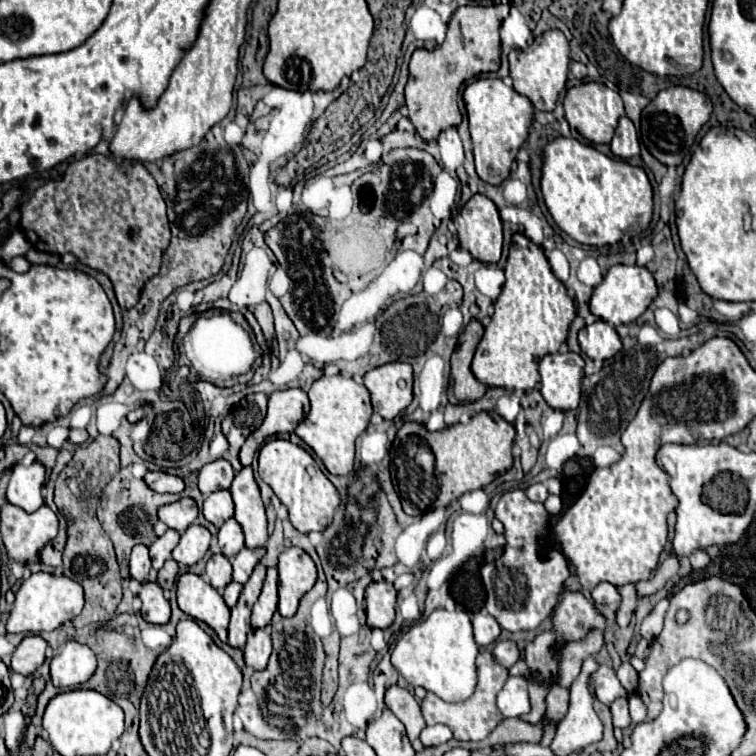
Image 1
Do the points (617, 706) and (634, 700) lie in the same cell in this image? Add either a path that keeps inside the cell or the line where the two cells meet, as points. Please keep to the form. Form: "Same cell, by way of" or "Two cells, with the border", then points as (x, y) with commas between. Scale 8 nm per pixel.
Two cells, with the border (627, 698), (629, 706), (629, 715), (634, 725)

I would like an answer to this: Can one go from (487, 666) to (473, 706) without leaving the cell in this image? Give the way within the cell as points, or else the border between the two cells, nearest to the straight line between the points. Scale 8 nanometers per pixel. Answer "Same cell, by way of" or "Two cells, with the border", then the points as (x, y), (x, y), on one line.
Same cell, by way of (484, 694)

